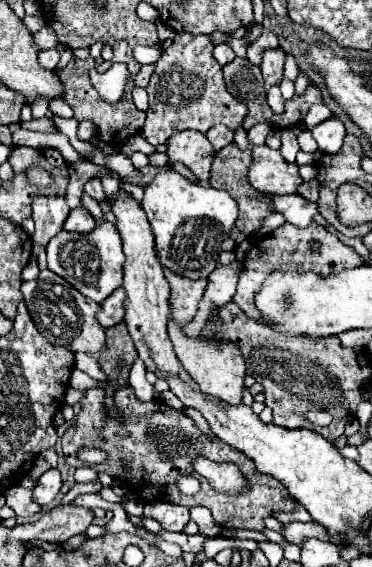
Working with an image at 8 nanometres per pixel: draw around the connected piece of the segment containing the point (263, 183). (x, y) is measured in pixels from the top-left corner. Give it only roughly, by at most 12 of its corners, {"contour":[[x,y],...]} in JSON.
{"contour":[[267,145],[253,147],[247,177],[271,195],[297,193],[297,163]]}

